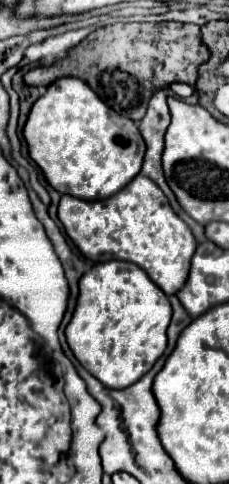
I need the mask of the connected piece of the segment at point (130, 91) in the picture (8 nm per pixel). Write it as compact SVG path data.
M119 22L91 32L67 58L63 58L63 62L33 68L23 78L29 86L49 86L57 78L77 76L87 82L109 108L139 122L145 116L147 102L155 90L175 82L195 86L199 78L197 70L207 58L209 50L201 42L201 28L197 24Z

